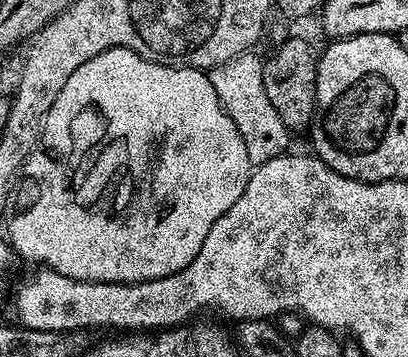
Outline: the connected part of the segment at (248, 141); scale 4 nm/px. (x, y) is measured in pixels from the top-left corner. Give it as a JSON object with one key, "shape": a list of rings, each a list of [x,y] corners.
{"shape":[[[254,51],[241,53],[228,59],[228,63],[220,63],[208,73],[212,87],[216,90],[216,99],[220,99],[232,123],[236,123],[236,131],[240,131],[240,139],[244,139],[244,148],[248,150],[248,159],[254,167],[268,163],[268,159],[283,156],[289,150],[286,148],[292,137],[291,130],[284,127],[280,115],[276,115],[276,107],[272,107],[264,91],[263,58],[256,54]]]}

